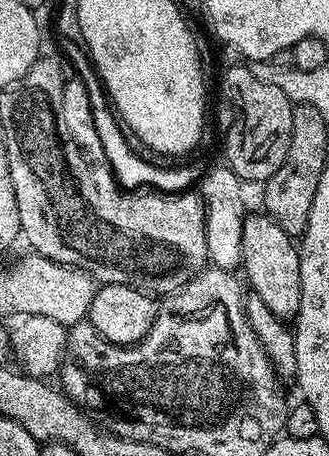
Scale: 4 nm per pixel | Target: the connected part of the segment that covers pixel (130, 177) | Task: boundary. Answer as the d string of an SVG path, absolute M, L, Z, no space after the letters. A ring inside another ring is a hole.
M61 39L61 52L64 54L71 67L80 75L84 87L88 91L90 100L90 110L94 116L94 126L96 135L100 135L100 144L104 146L104 155L114 172L114 178L118 184L127 191L142 191L149 187L151 190L160 193L180 193L191 188L190 185L203 176L204 169L198 165L182 165L179 169L165 169L162 165L153 165L150 161L145 161L132 146L126 142L127 134L108 100L108 94L103 86L101 77L98 76L90 59L90 54L86 52L81 40L79 39Z

